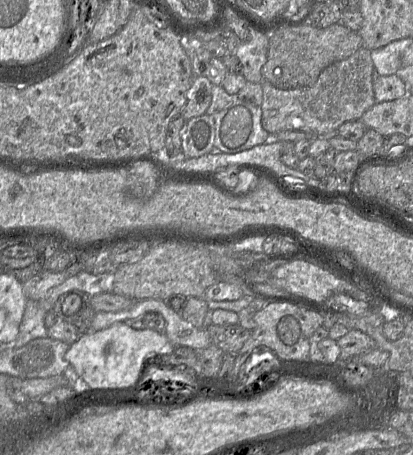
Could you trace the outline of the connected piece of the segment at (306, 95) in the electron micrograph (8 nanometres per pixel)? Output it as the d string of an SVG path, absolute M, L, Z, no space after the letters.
M360 47L346 59L324 68L310 86L282 90L268 81L262 82L261 124L269 134L279 131L301 131L308 135L330 136L345 122L359 120L375 103L374 64L371 50Z

